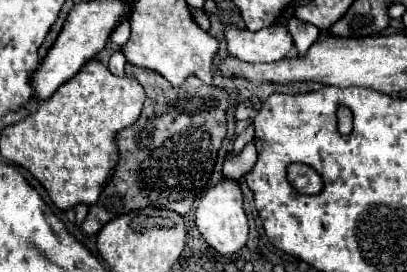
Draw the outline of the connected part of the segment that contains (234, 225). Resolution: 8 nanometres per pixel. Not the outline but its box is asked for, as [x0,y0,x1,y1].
[196,178,248,254]

